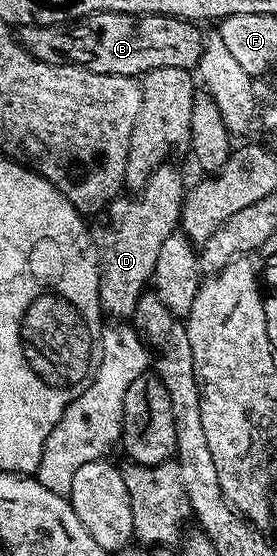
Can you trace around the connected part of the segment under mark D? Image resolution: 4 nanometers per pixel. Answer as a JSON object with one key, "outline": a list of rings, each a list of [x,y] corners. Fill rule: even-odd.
{"outline":[[[172,164],[161,165],[149,180],[142,185],[138,195],[118,196],[107,207],[110,217],[91,229],[93,248],[101,267],[99,299],[102,310],[113,317],[132,318],[141,294],[146,292],[147,284],[153,276],[153,268],[159,259],[163,239],[167,239],[178,228],[181,207],[187,192],[182,173]],[[119,217],[151,217],[151,221],[132,222]]]}

